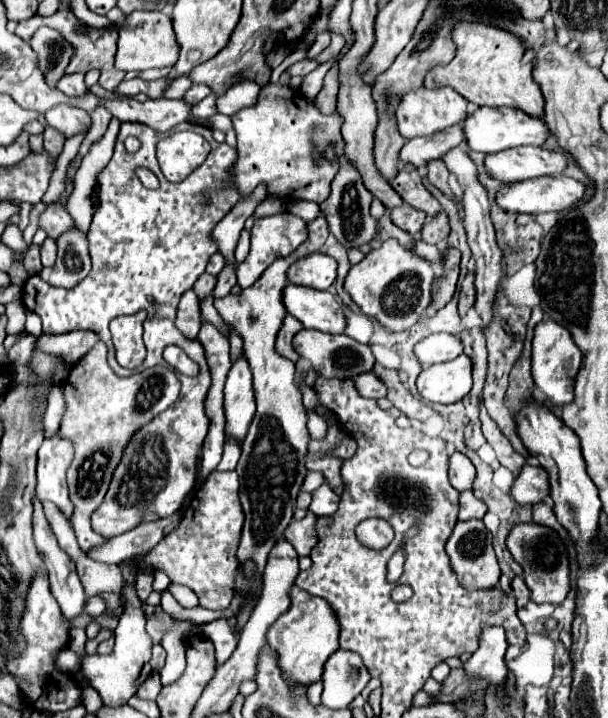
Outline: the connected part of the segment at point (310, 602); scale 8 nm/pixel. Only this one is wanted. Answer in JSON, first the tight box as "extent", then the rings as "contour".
{"extent":[267,585,339,689],"contour":[[[297,585],[291,587],[291,605],[289,609],[279,615],[279,619],[269,627],[267,645],[277,657],[277,665],[289,683],[289,689],[295,685],[309,687],[323,675],[323,665],[339,649],[339,629],[335,623],[335,613],[327,601],[309,595],[307,591],[299,589]]]}

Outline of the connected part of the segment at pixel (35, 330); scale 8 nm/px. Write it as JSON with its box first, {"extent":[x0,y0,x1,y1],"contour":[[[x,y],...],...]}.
{"extent":[25,308,42,337],"contour":[[[25,308],[25,312],[27,314],[25,328],[26,330],[38,337],[42,334],[42,322],[40,317],[33,311]]]}

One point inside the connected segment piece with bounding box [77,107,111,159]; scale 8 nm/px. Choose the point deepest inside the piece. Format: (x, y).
(101, 118)

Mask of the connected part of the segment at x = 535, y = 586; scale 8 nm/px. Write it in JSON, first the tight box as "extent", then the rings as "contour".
{"extent":[505,523,571,605],"contour":[[[525,523],[525,525],[515,525],[509,531],[505,543],[513,559],[523,567],[523,579],[531,591],[531,599],[535,603],[553,603],[553,605],[563,603],[571,589],[569,551],[563,539],[551,527],[539,523]]]}

